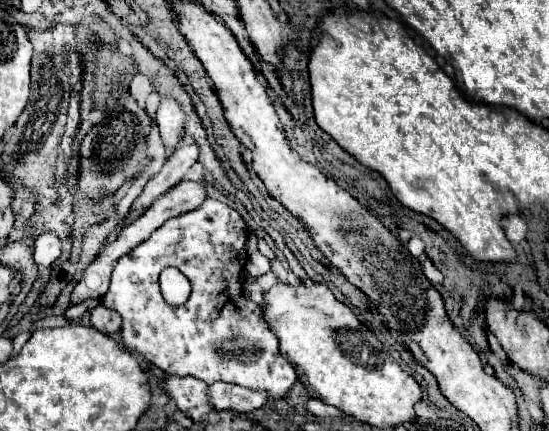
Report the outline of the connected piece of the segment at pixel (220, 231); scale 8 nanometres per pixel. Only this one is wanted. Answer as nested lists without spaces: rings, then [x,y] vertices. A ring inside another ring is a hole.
[[[207,198],[203,206],[167,220],[145,242],[137,244],[129,254],[121,256],[113,268],[111,284],[107,294],[101,298],[101,304],[121,316],[121,344],[129,352],[141,354],[163,372],[175,376],[195,376],[207,384],[221,380],[251,390],[263,390],[269,394],[269,402],[277,402],[285,398],[297,380],[297,374],[293,366],[281,356],[279,342],[275,334],[267,330],[267,322],[263,322],[259,306],[243,296],[239,274],[247,262],[245,240],[247,228],[241,214],[225,202]],[[167,266],[177,266],[191,282],[193,292],[185,306],[169,306],[159,292],[159,274]]]

